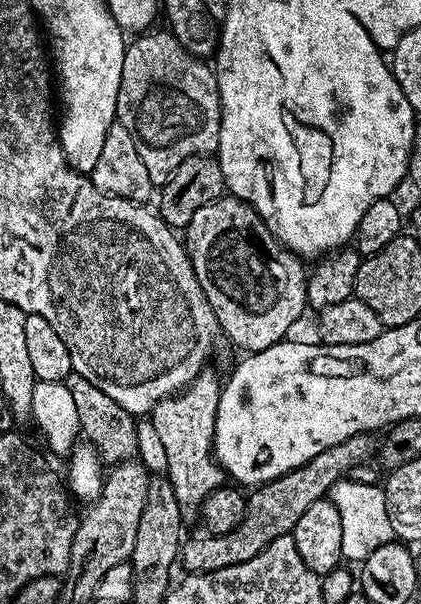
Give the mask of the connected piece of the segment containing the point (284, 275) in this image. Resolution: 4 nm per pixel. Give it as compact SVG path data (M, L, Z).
M224 197L221 199L214 199L209 205L201 205L201 209L197 209L197 213L193 213L193 221L189 221L189 225L185 228L185 250L188 257L191 259L191 264L195 270L197 281L201 285L201 289L205 293L205 297L209 301L209 305L215 314L215 320L219 323L220 332L235 347L240 347L240 352L254 353L257 351L264 351L273 345L284 342L288 338L287 335L291 331L291 326L298 321L303 315L303 310L308 310L309 304L307 302L307 276L308 272L303 271L304 264L301 262L300 256L294 255L287 250L282 243L276 239L275 235L265 226L261 221L261 217L255 210L253 210L248 203L243 203L234 197Z

